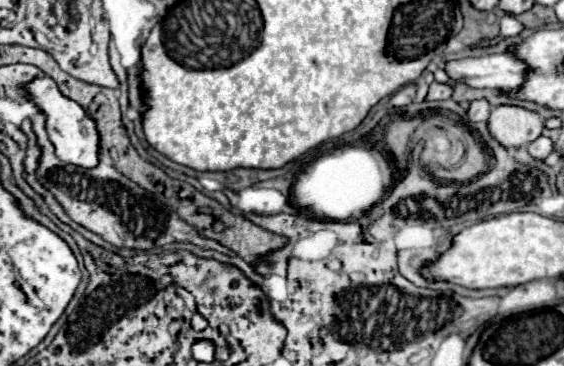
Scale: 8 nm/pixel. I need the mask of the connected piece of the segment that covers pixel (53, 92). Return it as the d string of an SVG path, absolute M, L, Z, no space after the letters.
M35 77L25 85L27 95L31 101L45 113L45 129L49 135L49 141L55 147L55 155L63 163L71 163L77 167L91 169L99 161L99 135L95 131L95 121L89 119L89 115L79 107L75 101L61 95L61 91L55 87L55 81L51 77Z

